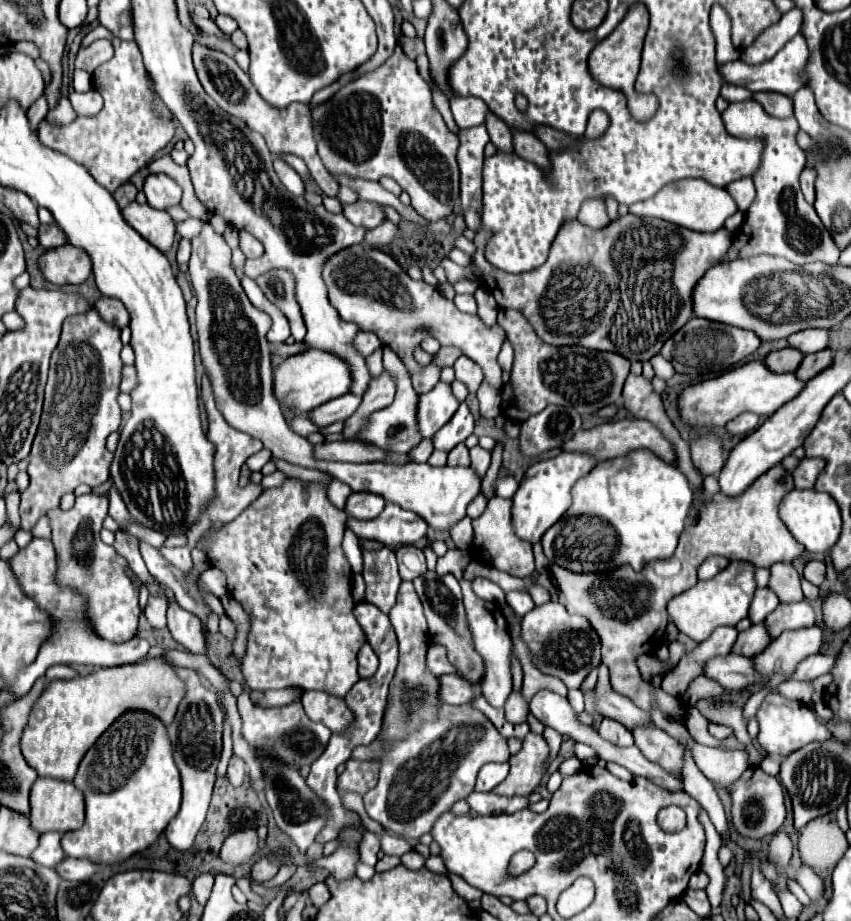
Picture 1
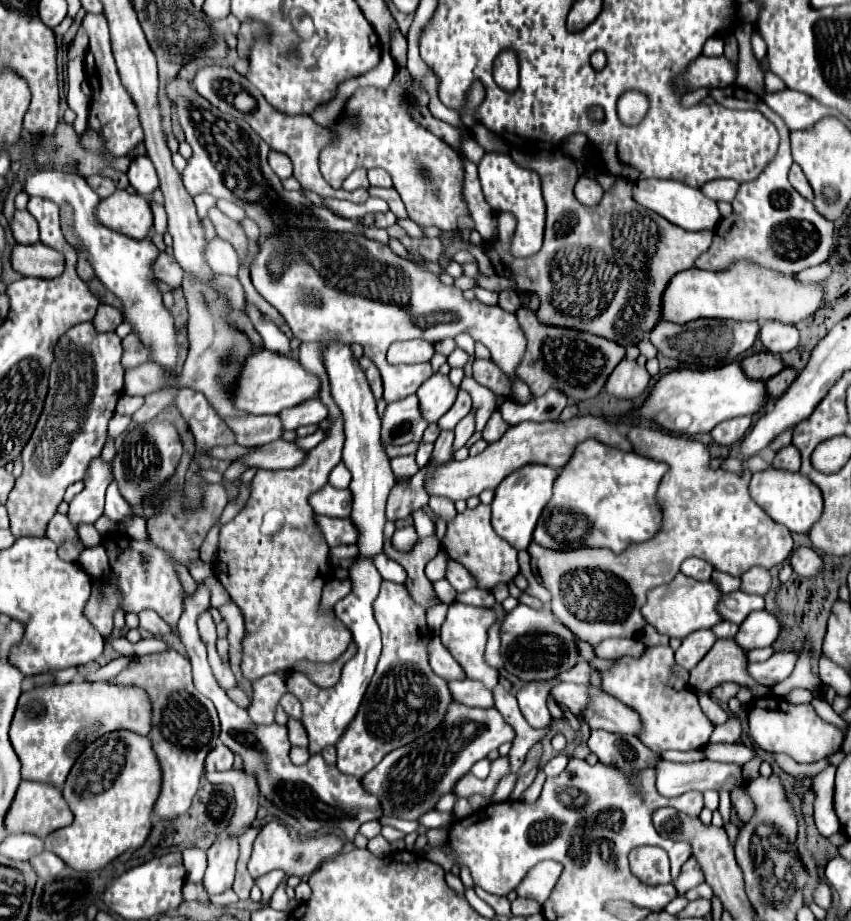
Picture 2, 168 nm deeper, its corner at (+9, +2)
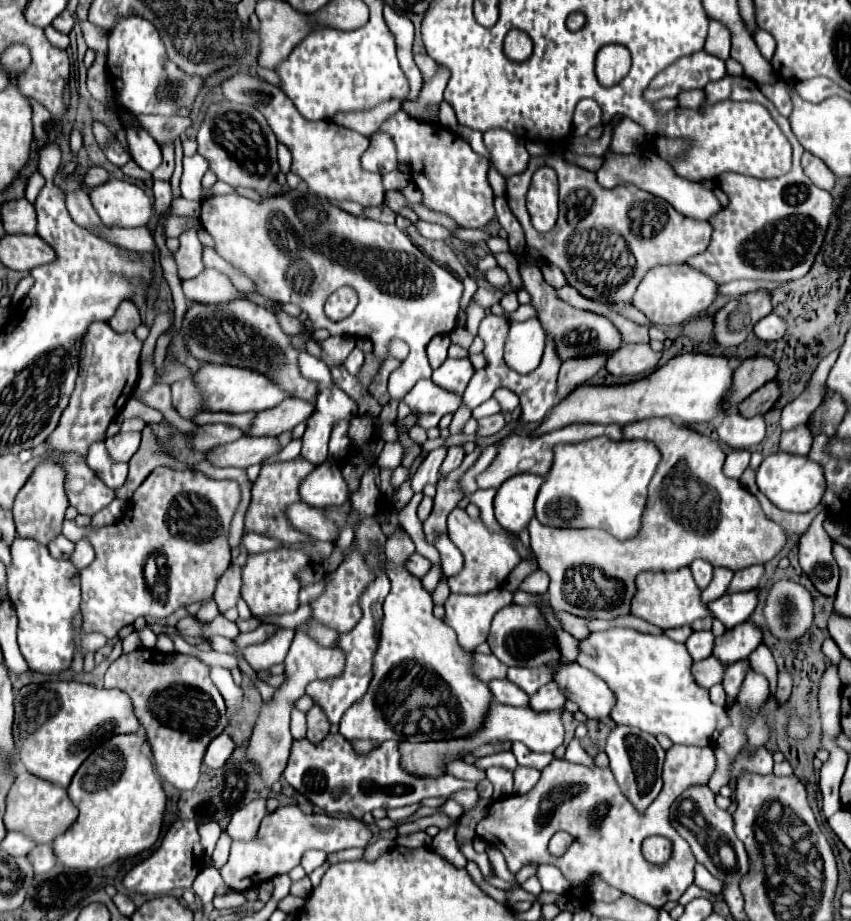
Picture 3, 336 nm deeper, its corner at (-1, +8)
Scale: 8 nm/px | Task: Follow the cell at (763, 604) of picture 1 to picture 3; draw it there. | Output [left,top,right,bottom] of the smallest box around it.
[709,591,757,629]

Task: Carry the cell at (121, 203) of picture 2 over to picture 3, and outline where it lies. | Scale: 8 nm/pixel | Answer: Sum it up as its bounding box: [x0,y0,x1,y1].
[89,179,151,227]

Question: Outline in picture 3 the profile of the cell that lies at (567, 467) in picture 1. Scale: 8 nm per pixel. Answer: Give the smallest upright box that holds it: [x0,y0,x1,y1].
[493,473,543,533]

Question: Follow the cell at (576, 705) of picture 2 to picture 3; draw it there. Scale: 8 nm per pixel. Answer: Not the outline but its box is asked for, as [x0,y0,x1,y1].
[529,681,565,711]

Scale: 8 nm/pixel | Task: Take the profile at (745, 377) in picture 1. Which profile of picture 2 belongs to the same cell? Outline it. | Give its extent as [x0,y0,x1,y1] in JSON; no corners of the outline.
[641,361,771,435]

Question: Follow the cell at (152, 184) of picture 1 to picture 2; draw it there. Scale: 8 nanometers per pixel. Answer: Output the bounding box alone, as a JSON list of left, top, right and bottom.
[127,157,159,195]

